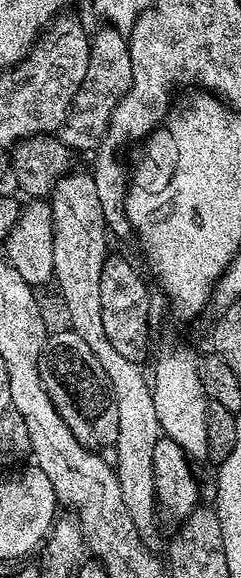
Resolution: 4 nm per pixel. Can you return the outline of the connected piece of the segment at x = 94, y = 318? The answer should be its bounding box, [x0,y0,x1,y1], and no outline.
[49,172,165,552]

